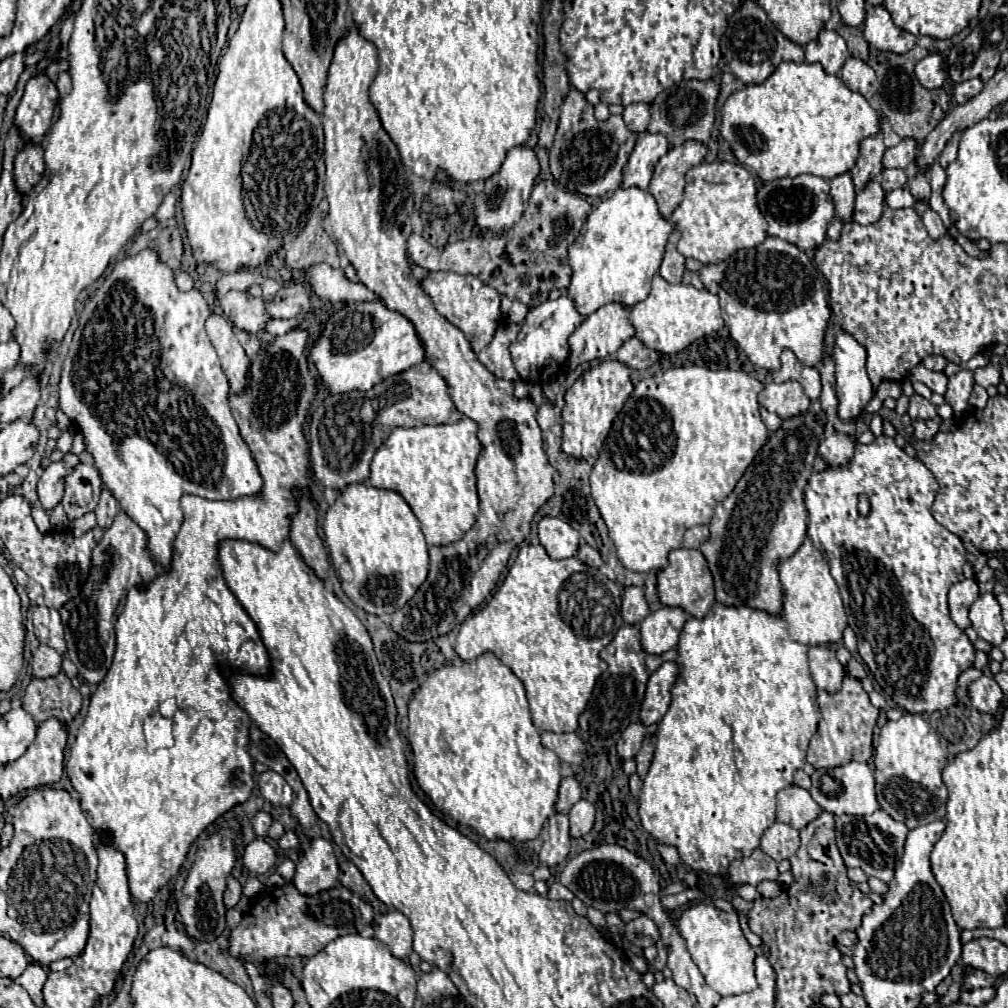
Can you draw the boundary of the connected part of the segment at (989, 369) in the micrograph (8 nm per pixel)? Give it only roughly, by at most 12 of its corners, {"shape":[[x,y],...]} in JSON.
{"shape":[[994,364],[974,370],[974,382],[988,388],[1000,382]]}

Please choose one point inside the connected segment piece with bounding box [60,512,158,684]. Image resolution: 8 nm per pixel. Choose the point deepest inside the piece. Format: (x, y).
(120, 561)

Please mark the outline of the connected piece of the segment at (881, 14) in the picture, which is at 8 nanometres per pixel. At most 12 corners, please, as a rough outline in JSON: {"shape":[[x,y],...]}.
{"shape":[[866,6],[872,48],[904,54],[916,36],[894,26],[884,6]]}

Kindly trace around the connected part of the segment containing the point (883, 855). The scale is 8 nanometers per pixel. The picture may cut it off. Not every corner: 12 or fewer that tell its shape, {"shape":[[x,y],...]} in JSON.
{"shape":[[884,810],[836,816],[848,868],[890,882],[908,828]]}

